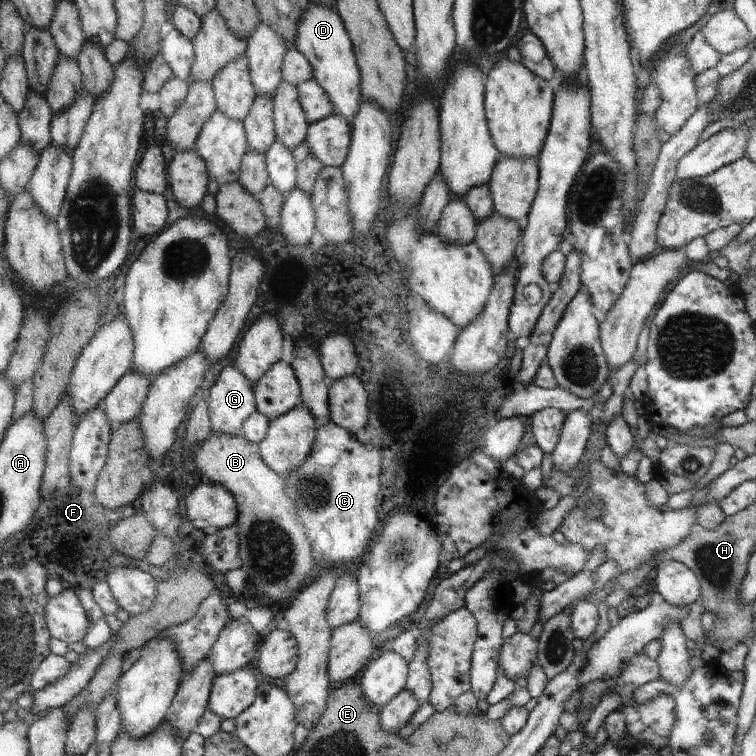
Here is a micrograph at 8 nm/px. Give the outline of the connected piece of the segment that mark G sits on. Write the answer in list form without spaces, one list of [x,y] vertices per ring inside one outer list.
[[[229,363],[210,387],[212,430],[237,436],[242,424],[258,410],[256,387],[236,364]]]

